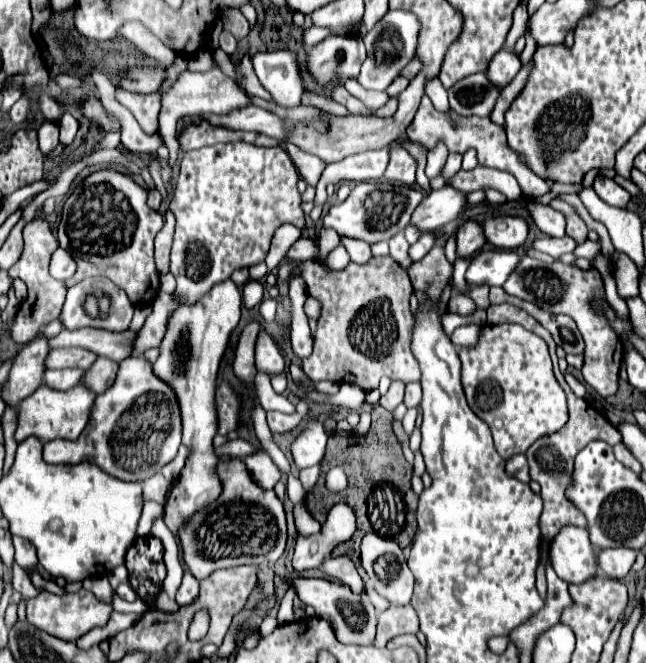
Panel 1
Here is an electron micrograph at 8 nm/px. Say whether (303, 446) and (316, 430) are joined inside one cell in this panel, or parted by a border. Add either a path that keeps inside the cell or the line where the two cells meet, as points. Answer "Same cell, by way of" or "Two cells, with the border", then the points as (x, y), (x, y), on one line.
Same cell, by way of (311, 440)

